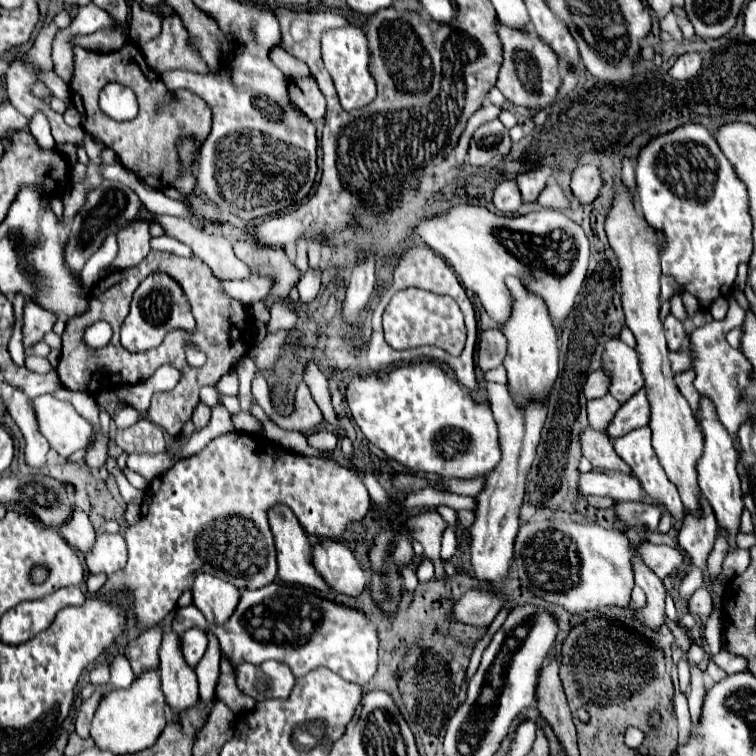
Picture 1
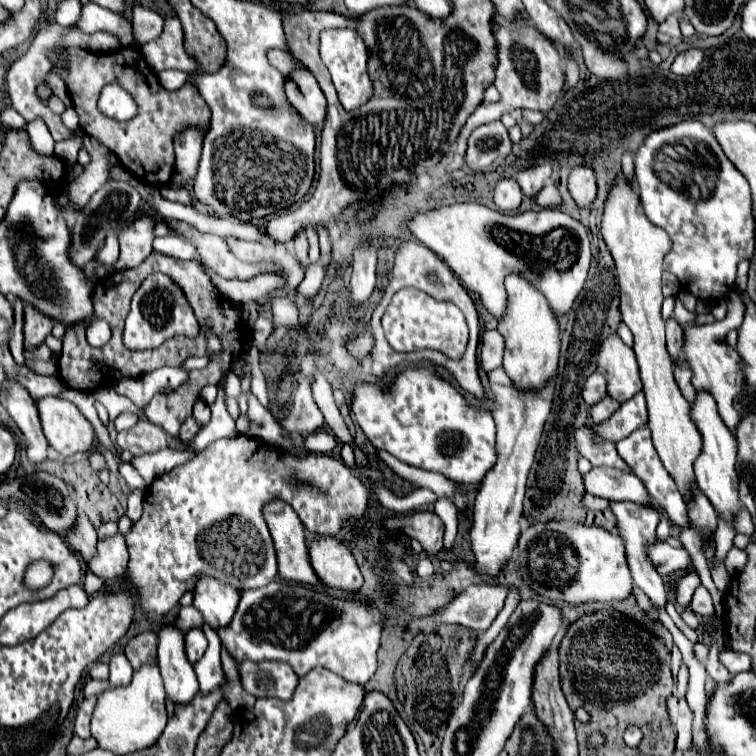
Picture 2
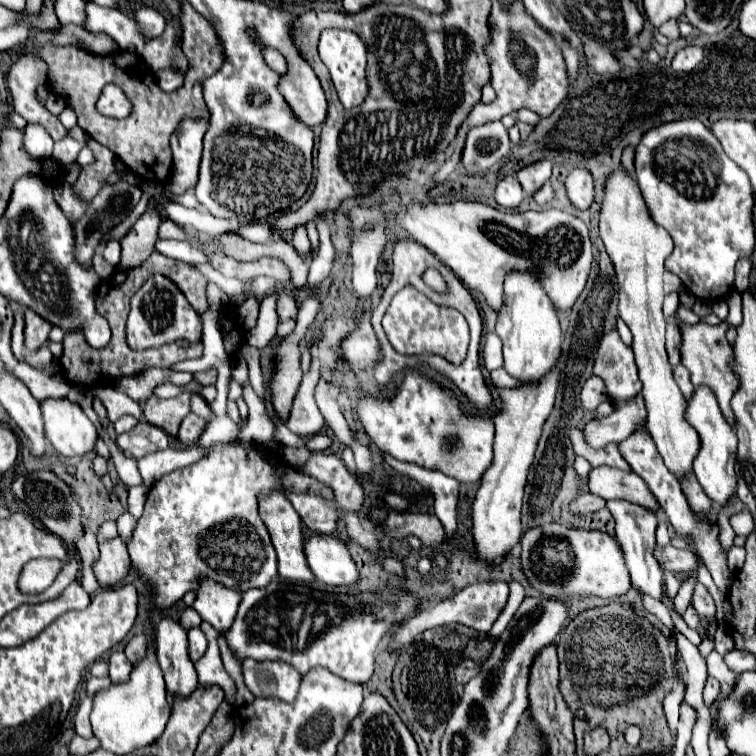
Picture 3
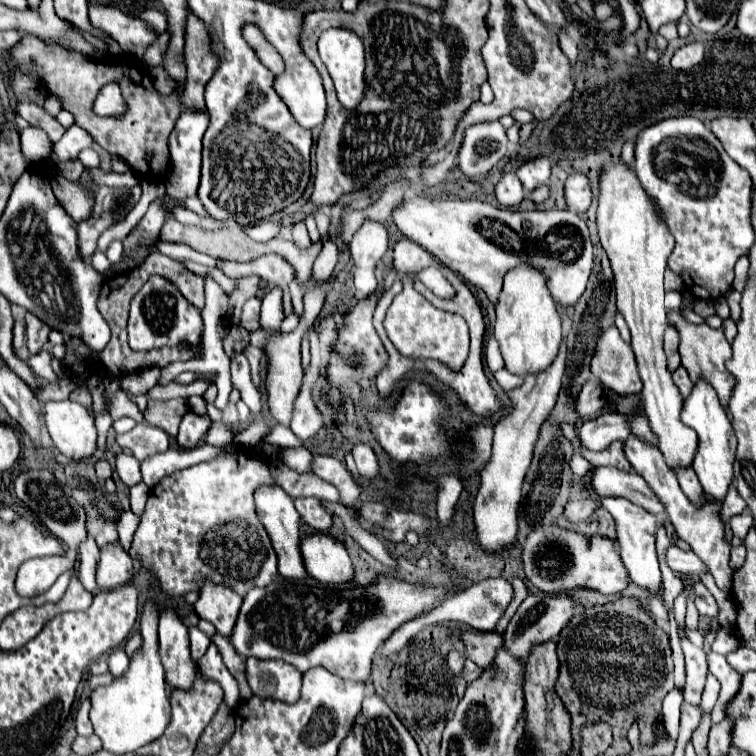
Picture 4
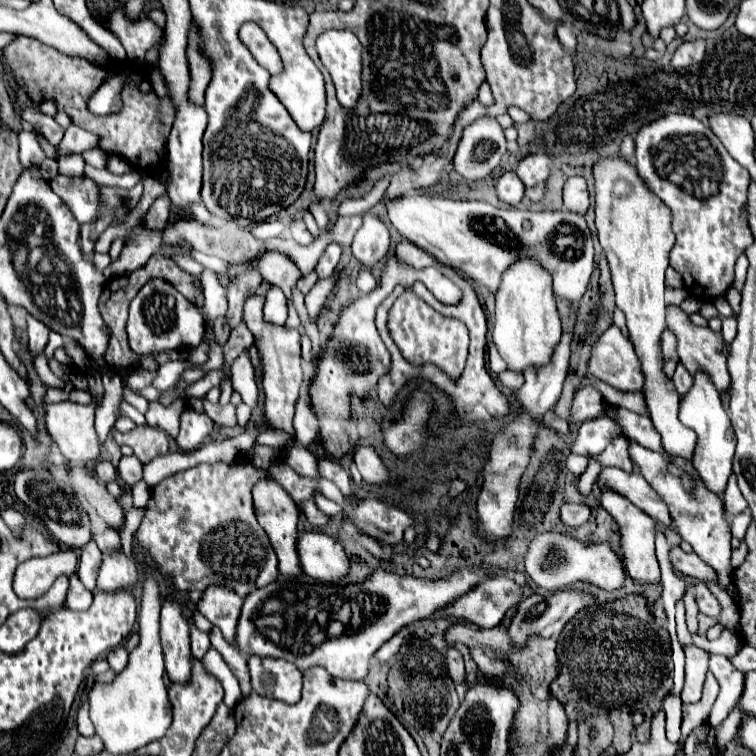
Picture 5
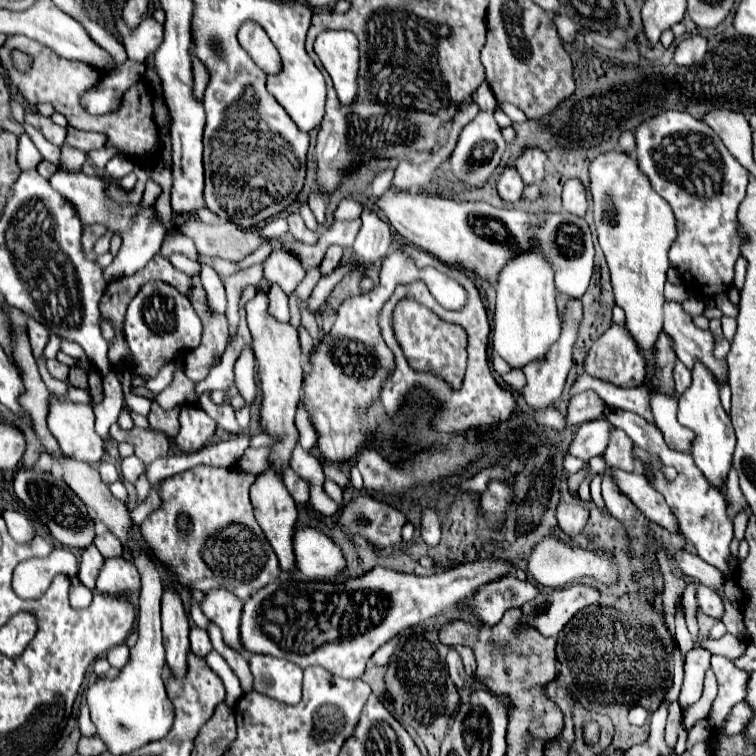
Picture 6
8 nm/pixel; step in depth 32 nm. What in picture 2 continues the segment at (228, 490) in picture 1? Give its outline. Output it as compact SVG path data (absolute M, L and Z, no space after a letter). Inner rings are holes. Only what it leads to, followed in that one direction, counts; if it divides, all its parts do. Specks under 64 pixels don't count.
M238 434L232 438L222 438L198 452L186 464L162 474L148 486L142 518L134 522L126 534L130 562L126 572L116 578L116 582L126 580L128 586L132 586L138 606L148 622L160 622L162 614L170 612L178 604L180 596L194 588L196 578L202 574L224 580L226 584L232 584L234 580L242 582L244 578L244 590L266 586L278 574L276 552L262 516L262 508L272 502L272 498L288 502L296 510L302 524L320 536L336 536L344 522L360 520L368 508L368 490L360 478L332 454L308 454L306 458L292 458L288 452L282 450L280 454L268 442L252 436Z

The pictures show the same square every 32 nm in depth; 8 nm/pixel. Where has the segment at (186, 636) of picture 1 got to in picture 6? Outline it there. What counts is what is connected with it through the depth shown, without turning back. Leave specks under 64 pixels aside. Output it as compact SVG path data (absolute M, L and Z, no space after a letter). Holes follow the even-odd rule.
M194 626L194 628L190 630L190 648L192 648L192 652L194 652L196 656L206 656L206 654L212 650L208 632Z

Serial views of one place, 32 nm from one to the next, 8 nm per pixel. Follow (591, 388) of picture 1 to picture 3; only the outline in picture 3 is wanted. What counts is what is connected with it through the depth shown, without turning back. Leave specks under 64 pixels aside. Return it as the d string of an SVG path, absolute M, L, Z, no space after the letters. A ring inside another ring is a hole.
M590 376L590 380L582 388L580 398L584 410L592 414L598 408L598 404L602 404L608 398L608 394L604 392L604 380L600 380L600 376Z

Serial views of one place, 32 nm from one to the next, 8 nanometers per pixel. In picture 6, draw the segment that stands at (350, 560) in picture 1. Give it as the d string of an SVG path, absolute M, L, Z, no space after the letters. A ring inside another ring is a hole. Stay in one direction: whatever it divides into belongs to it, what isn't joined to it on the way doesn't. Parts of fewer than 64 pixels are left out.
M302 528L294 536L296 566L308 580L330 582L346 568L340 546L316 528Z

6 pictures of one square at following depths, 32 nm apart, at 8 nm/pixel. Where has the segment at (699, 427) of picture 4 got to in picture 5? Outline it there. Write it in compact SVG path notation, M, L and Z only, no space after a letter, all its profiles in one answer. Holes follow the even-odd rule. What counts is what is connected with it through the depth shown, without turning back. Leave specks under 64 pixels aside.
M704 372L696 374L692 390L682 398L680 402L680 422L688 428L692 428L698 434L692 466L696 468L700 480L704 486L714 492L716 496L724 496L728 478L732 474L732 458L734 458L734 448L736 448L736 436L730 424L730 418L722 406L720 394L710 382L710 378Z

